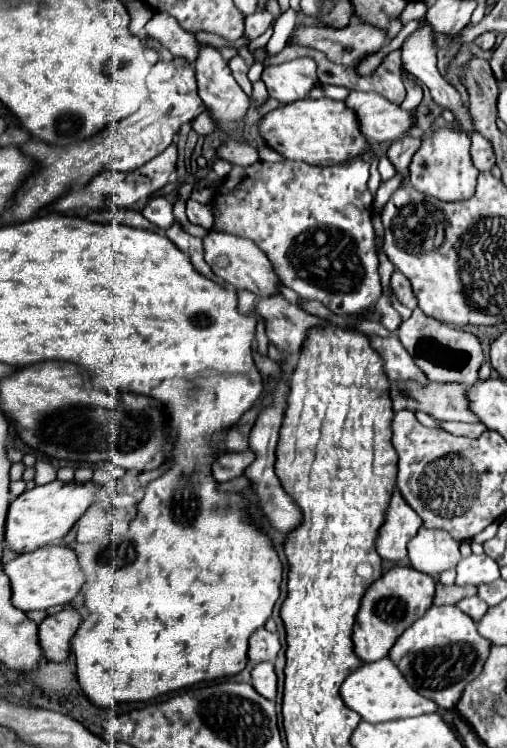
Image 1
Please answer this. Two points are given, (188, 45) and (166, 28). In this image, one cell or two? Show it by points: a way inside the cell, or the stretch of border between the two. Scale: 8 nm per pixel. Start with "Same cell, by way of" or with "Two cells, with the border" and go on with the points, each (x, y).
Same cell, by way of (179, 34)

